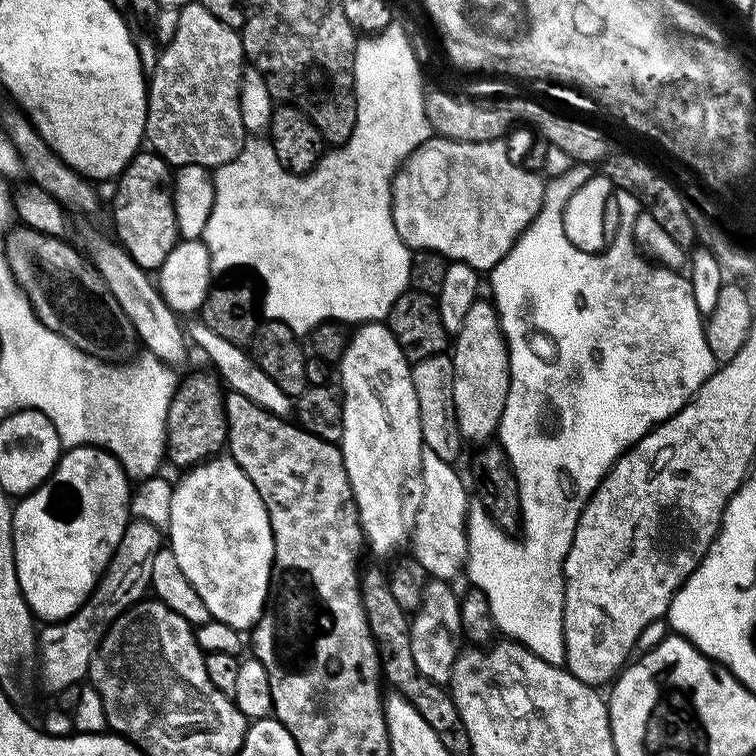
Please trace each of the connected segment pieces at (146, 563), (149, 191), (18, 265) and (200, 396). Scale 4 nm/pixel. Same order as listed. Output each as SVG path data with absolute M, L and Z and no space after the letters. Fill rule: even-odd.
M133 519L124 527L122 538L110 558L110 562L104 567L96 588L88 595L88 601L72 616L67 616L64 620L48 622L39 629L38 632L38 676L52 692L60 692L63 688L75 689L88 675L90 658L94 650L102 642L102 638L108 632L108 628L117 620L123 612L130 606L134 606L139 600L145 599L150 588L150 566L154 566L154 554L162 546L161 529L155 528L150 522Z
M141 150L115 181L116 193L112 196L115 237L130 258L134 258L134 262L138 262L138 266L145 270L160 269L181 241L178 218L174 218L173 175L174 168L158 152Z
M23 226L13 227L7 233L8 242L2 248L3 255L7 256L8 264L12 267L12 275L16 283L28 297L36 316L50 330L54 330L62 338L69 340L78 350L97 360L105 362L120 362L138 348L138 337L130 318L122 314L122 306L114 302L114 294L106 286L106 282L98 274L87 255L84 256L67 239L59 236L47 236L34 228Z
M196 372L185 380L183 377L177 383L176 392L170 402L164 435L166 460L169 465L177 464L180 470L187 470L193 464L217 455L228 439L228 419L224 409L226 392L221 381L209 372Z

